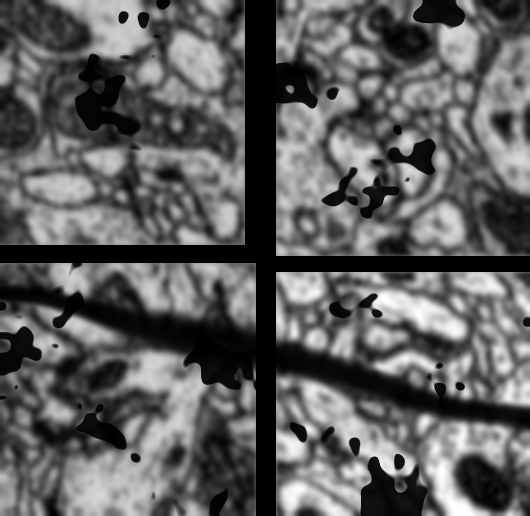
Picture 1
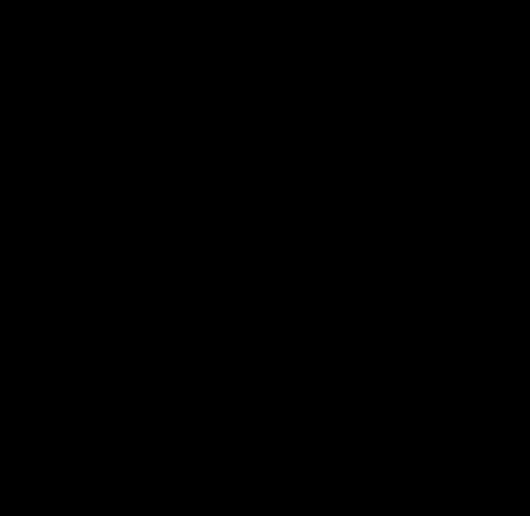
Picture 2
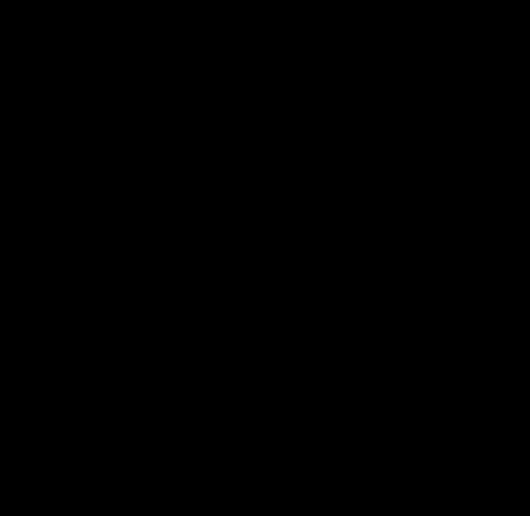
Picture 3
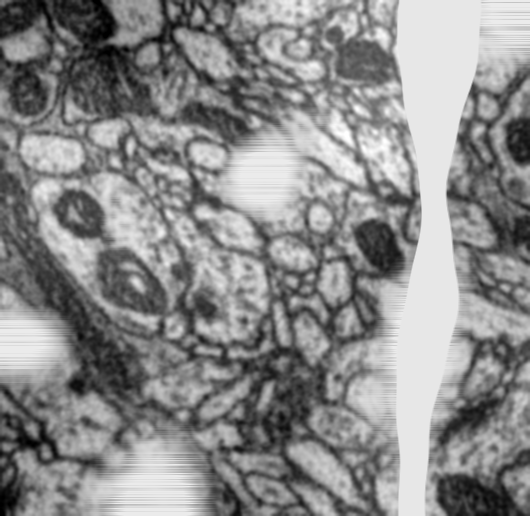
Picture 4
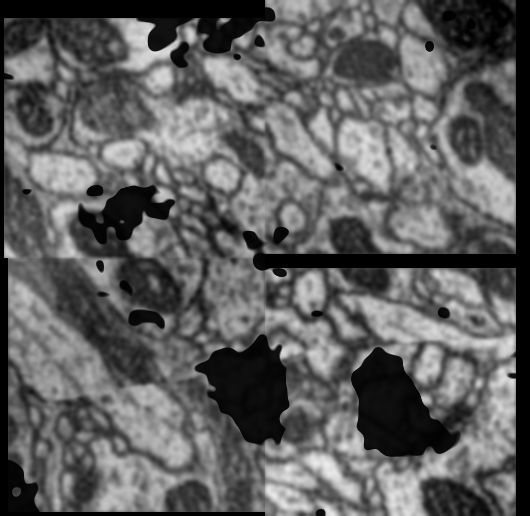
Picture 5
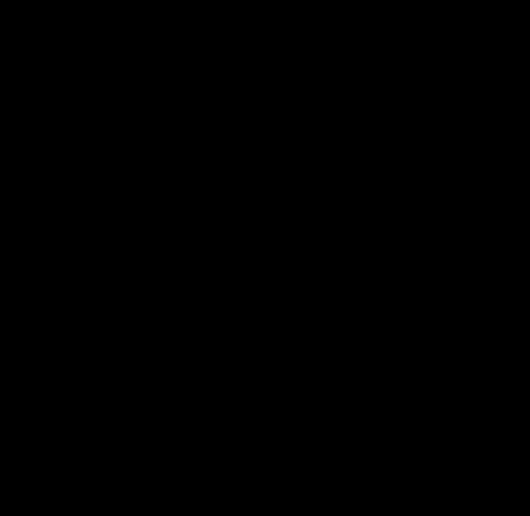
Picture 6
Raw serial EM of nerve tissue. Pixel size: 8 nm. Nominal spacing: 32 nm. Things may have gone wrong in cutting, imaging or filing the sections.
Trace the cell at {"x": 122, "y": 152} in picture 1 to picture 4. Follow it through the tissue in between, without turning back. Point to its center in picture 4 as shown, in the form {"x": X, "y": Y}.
{"x": 110, "y": 133}

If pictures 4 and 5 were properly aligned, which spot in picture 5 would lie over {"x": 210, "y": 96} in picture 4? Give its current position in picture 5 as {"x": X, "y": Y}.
{"x": 229, "y": 117}

